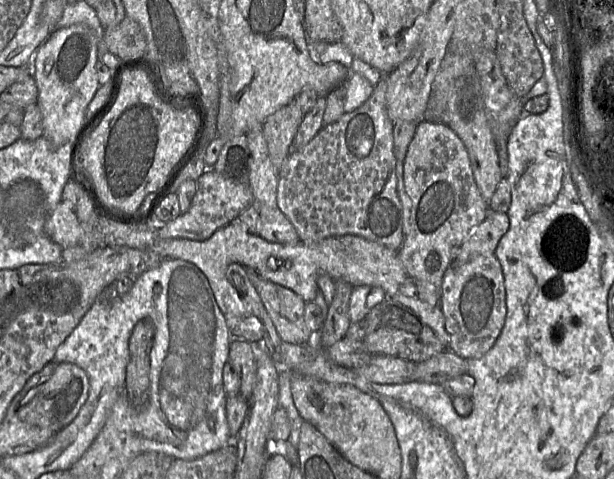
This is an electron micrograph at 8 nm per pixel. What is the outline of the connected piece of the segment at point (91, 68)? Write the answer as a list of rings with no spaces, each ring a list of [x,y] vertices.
[[[84,24],[56,28],[35,52],[30,63],[38,87],[38,101],[43,117],[43,135],[53,147],[70,145],[70,153],[77,147],[96,112],[86,116],[87,108],[100,84],[97,79],[98,37]]]

